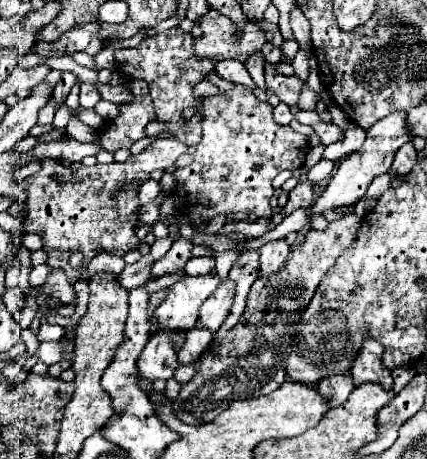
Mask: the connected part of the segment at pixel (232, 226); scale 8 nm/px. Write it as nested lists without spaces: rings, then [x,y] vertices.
[[[256,219],[252,223],[250,221],[238,221],[238,223],[228,221],[217,234],[227,235],[232,233],[232,231],[240,231],[246,237],[260,237],[260,235],[264,235],[270,229],[270,225],[272,225],[272,219]]]

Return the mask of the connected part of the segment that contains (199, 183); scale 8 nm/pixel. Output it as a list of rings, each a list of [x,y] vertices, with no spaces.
[[[234,85],[230,91],[200,101],[202,141],[196,147],[190,167],[172,173],[172,195],[178,211],[192,227],[196,227],[196,221],[210,221],[216,215],[230,217],[240,211],[252,217],[272,217],[272,181],[280,171],[296,171],[304,165],[310,151],[308,141],[290,125],[278,125],[272,119],[272,105],[262,103],[244,85]]]

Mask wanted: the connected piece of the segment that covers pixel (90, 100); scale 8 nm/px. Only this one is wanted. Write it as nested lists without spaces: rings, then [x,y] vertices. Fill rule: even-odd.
[[[82,83],[80,85],[80,107],[82,109],[92,109],[100,101],[100,93],[94,85]]]

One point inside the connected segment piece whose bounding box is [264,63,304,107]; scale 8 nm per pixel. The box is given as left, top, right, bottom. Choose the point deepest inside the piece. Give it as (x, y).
(288, 89)

